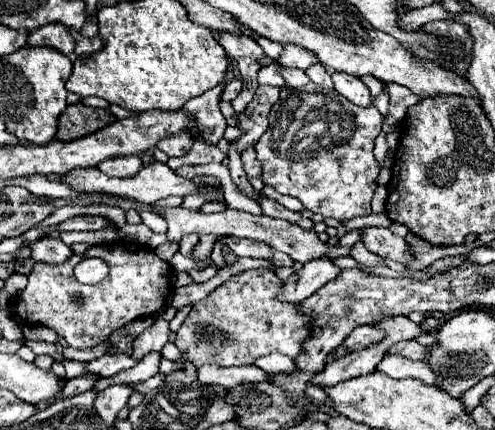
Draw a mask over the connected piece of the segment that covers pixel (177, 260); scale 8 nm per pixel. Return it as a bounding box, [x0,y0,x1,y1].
[170,252,210,271]

